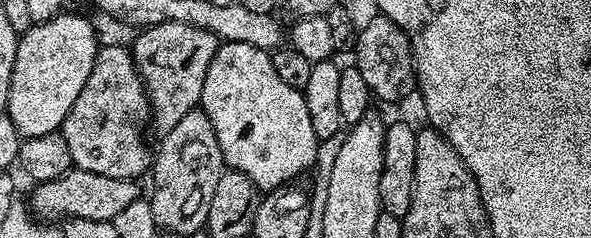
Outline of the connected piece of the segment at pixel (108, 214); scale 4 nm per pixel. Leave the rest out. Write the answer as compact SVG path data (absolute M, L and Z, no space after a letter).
M72 169L56 177L56 181L37 184L28 198L28 210L39 221L61 221L76 217L84 217L88 221L113 221L116 213L122 212L127 205L132 205L132 201L139 199L138 186L133 179L104 177L100 173Z

